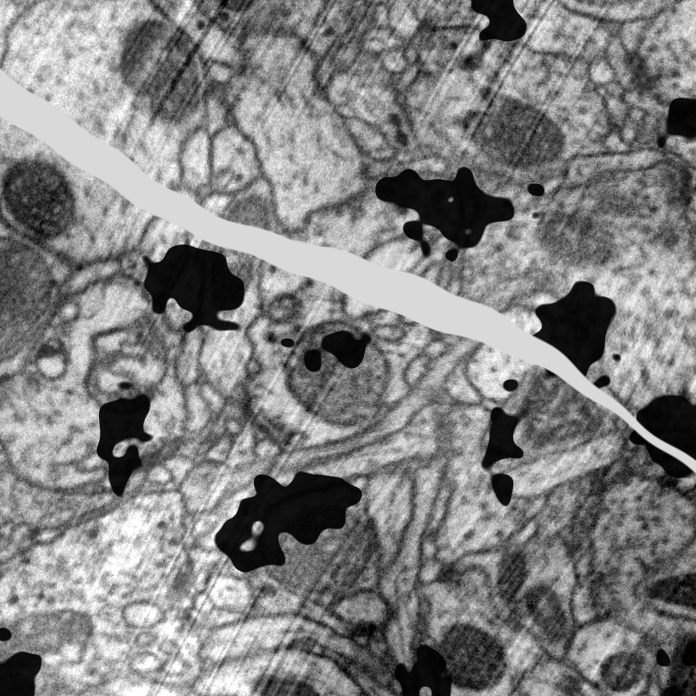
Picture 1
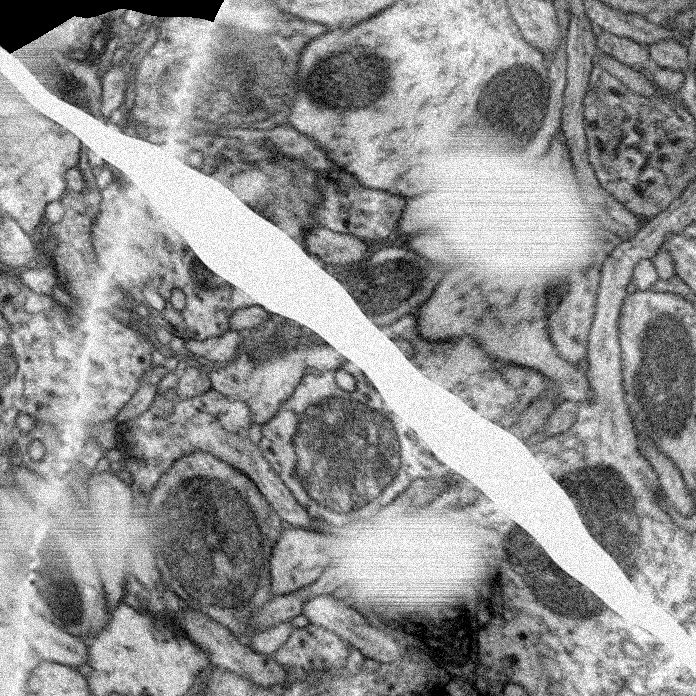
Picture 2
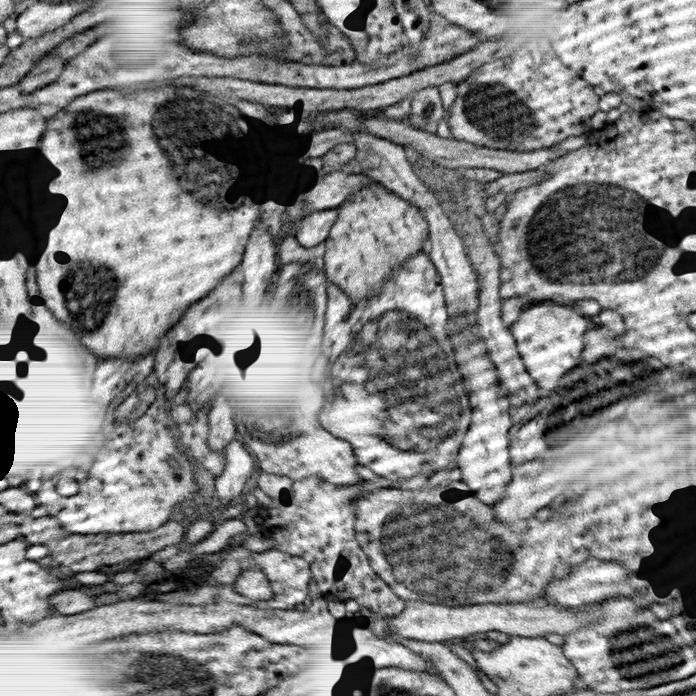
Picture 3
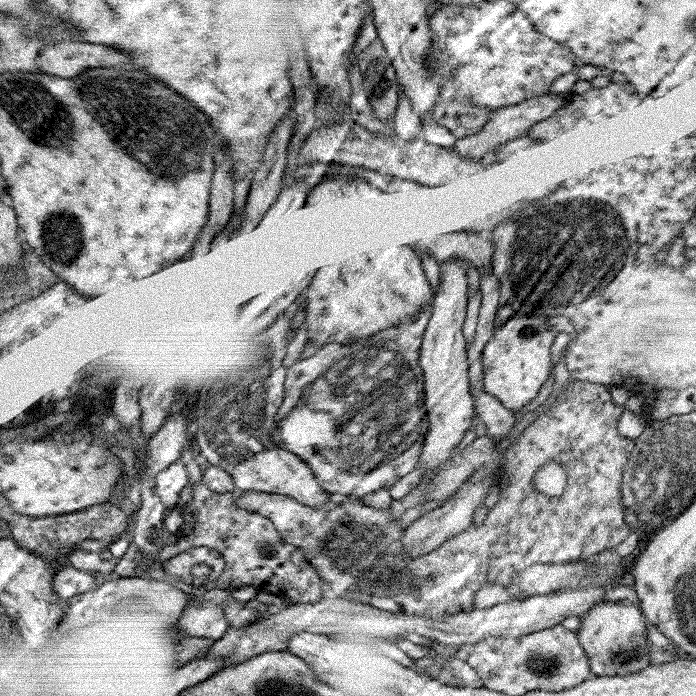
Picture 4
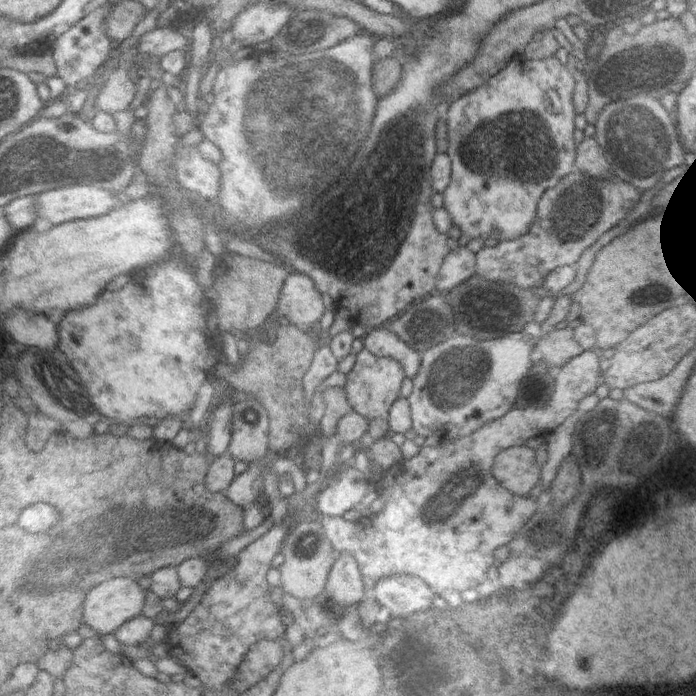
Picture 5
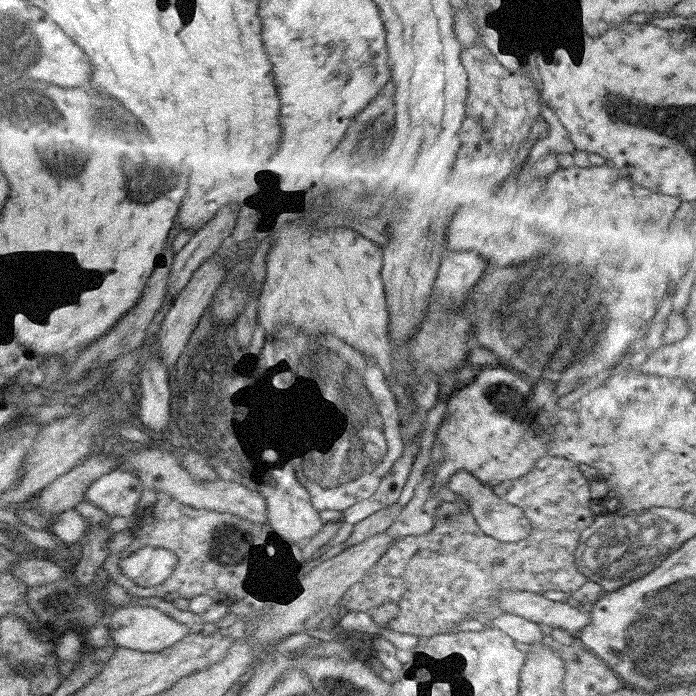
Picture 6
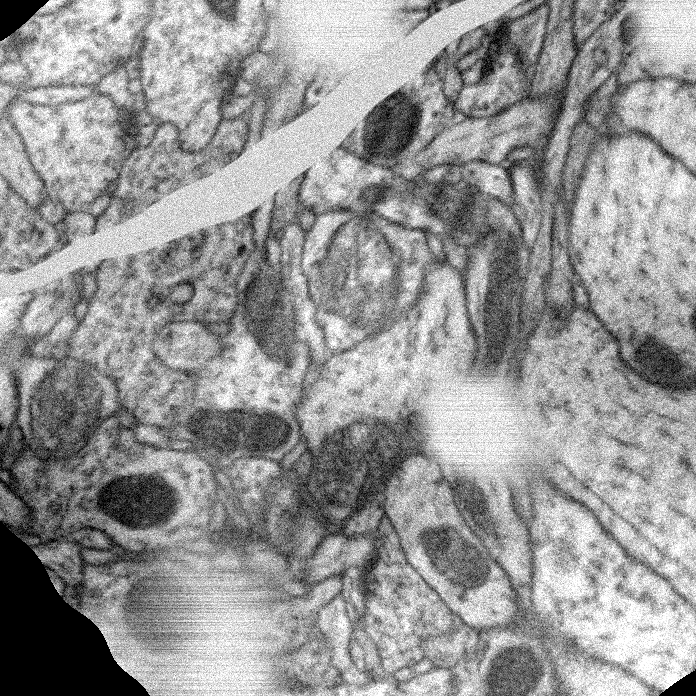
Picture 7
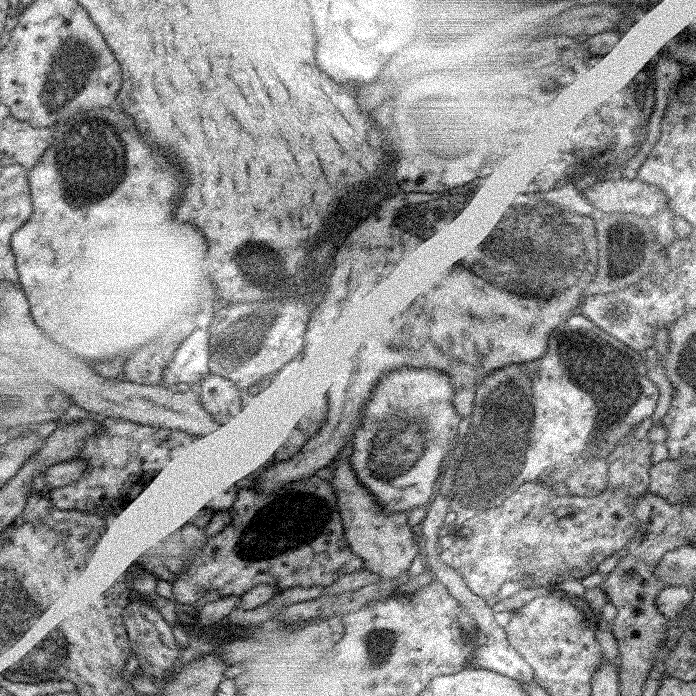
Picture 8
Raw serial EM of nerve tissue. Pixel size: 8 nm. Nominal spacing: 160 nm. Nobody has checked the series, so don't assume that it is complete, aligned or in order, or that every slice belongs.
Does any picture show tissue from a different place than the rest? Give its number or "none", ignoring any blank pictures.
5

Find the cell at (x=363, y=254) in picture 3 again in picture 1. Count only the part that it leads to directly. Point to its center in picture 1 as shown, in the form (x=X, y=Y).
(x=275, y=98)

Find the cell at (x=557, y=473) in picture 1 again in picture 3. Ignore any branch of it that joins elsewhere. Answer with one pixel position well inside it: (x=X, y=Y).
(x=535, y=485)

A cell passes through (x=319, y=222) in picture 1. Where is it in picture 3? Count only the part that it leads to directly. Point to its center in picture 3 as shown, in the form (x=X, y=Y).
(x=393, y=385)

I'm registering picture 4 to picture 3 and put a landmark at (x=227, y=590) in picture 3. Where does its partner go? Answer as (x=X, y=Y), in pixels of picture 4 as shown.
(x=150, y=576)

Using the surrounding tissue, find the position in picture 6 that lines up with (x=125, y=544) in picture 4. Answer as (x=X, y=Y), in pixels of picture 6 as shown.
(x=63, y=536)

